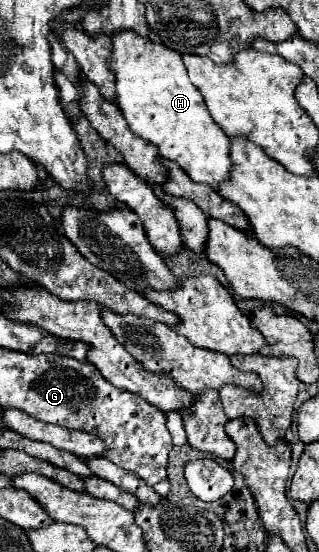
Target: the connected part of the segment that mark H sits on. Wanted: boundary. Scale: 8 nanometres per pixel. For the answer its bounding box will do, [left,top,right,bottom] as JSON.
[109,30,231,190]

